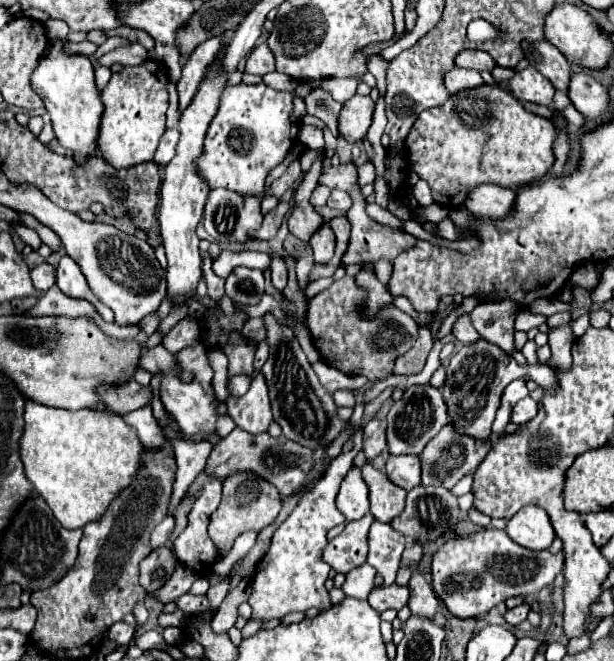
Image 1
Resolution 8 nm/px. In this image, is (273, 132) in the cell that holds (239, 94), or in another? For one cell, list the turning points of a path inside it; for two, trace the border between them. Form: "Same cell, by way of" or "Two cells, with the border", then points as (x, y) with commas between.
Same cell, by way of (249, 100), (262, 116)

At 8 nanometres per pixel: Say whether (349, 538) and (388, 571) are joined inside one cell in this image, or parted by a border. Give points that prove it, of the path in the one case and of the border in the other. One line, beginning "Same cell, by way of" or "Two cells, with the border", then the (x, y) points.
Two cells, with the border (367, 562), (367, 556), (369, 553), (367, 536), (370, 527), (372, 526), (372, 523), (375, 520)

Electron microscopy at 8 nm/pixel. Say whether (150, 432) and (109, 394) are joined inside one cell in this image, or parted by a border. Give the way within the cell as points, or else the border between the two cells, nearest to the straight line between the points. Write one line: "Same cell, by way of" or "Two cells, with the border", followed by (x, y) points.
Two cells, with the border (123, 416), (127, 415), (128, 413), (131, 413), (132, 411), (137, 411), (138, 409), (143, 409), (144, 407), (150, 406)

